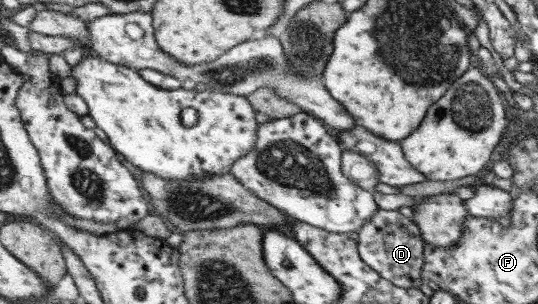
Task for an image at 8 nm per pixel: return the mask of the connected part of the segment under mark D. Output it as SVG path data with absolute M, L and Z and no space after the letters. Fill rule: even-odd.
M397 210L376 212L376 220L370 219L368 224L358 232L358 248L362 260L369 264L382 277L391 280L401 288L422 288L425 281L422 269L425 265L425 246L427 243L421 234L421 228L414 220L406 218Z

